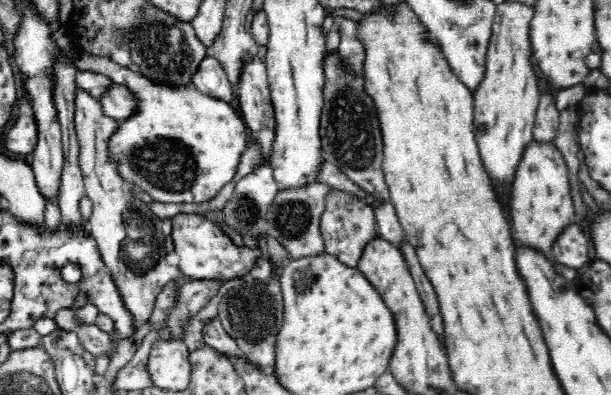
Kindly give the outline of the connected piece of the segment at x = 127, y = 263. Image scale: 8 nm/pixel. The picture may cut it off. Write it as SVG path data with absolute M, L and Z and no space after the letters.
M78 87L74 97L74 128L79 142L78 164L84 177L85 193L92 201L92 214L88 219L90 225L90 235L97 242L103 262L109 269L112 279L116 281L117 288L125 301L125 306L132 313L136 320L137 327L147 323L151 317L151 311L159 291L163 289L165 283L169 283L171 279L179 279L181 272L178 267L168 265L166 261L167 249L165 249L165 240L161 226L161 217L155 215L155 211L151 209L151 205L141 201L139 195L141 187L137 186L133 180L127 180L121 176L119 172L119 162L115 158L111 158L111 137L119 131L121 123L125 123L127 118L113 118L105 115L103 112L103 104L100 98L96 98L89 94L85 88Z

